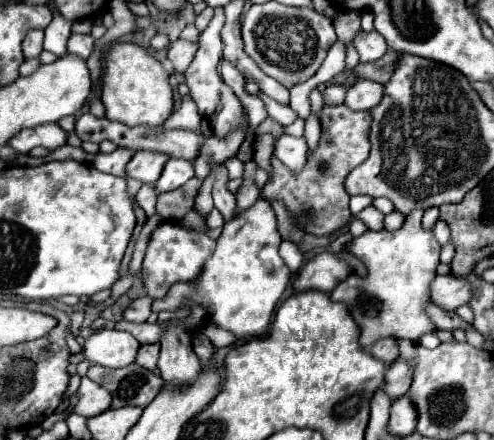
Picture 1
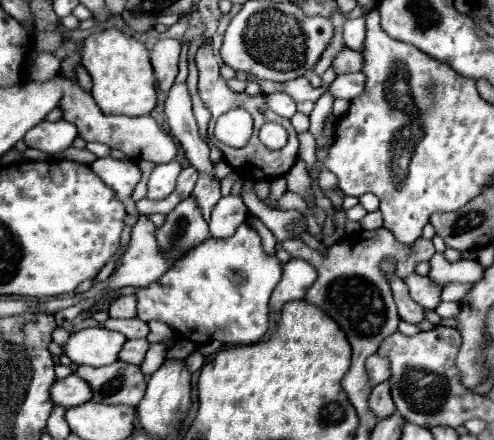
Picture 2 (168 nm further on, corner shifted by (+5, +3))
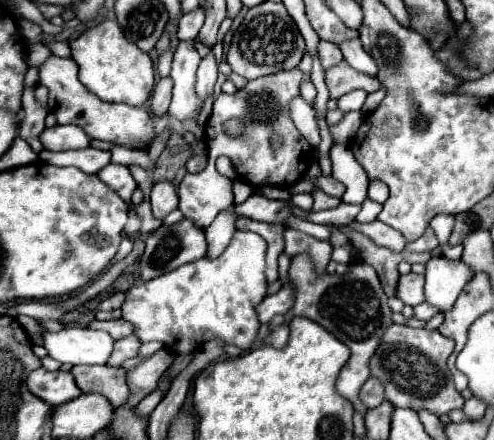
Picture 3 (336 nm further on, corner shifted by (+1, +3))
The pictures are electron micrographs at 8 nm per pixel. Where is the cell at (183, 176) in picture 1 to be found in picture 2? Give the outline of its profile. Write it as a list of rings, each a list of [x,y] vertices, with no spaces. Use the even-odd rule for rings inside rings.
[[[176,161],[156,165],[156,169],[152,171],[150,181],[148,181],[148,199],[154,199],[154,201],[166,199],[174,191],[180,171],[182,171],[182,167]]]

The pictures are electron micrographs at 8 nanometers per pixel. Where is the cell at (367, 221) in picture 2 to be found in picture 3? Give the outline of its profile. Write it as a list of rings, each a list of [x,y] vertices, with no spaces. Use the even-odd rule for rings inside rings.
[[[366,199],[366,201],[362,203],[362,211],[358,213],[356,221],[358,221],[358,223],[372,223],[372,221],[376,221],[376,217],[378,217],[380,211],[382,211],[382,205]]]

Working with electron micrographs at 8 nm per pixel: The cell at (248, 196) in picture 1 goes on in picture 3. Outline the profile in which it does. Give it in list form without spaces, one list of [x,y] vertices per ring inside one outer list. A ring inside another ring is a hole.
[[[230,207],[230,209],[220,211],[220,215],[216,215],[212,225],[204,229],[206,239],[208,239],[208,257],[214,259],[228,247],[228,243],[232,241],[232,235],[236,233],[236,219],[238,215]]]

